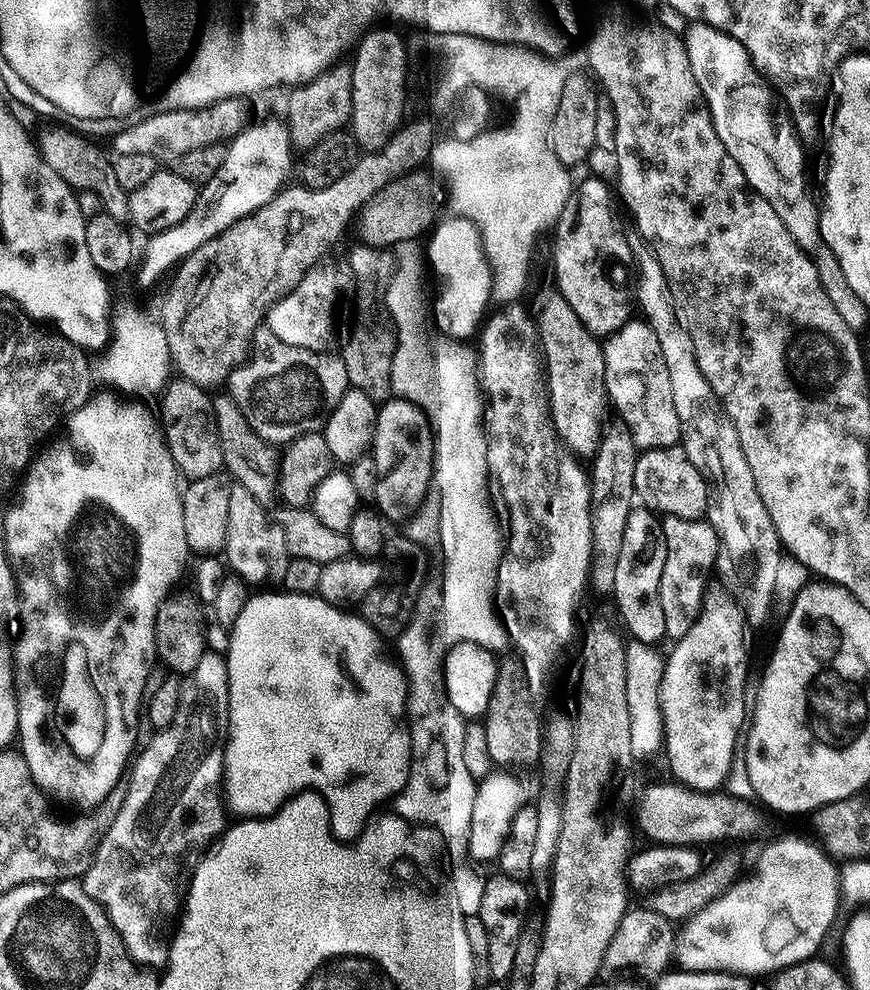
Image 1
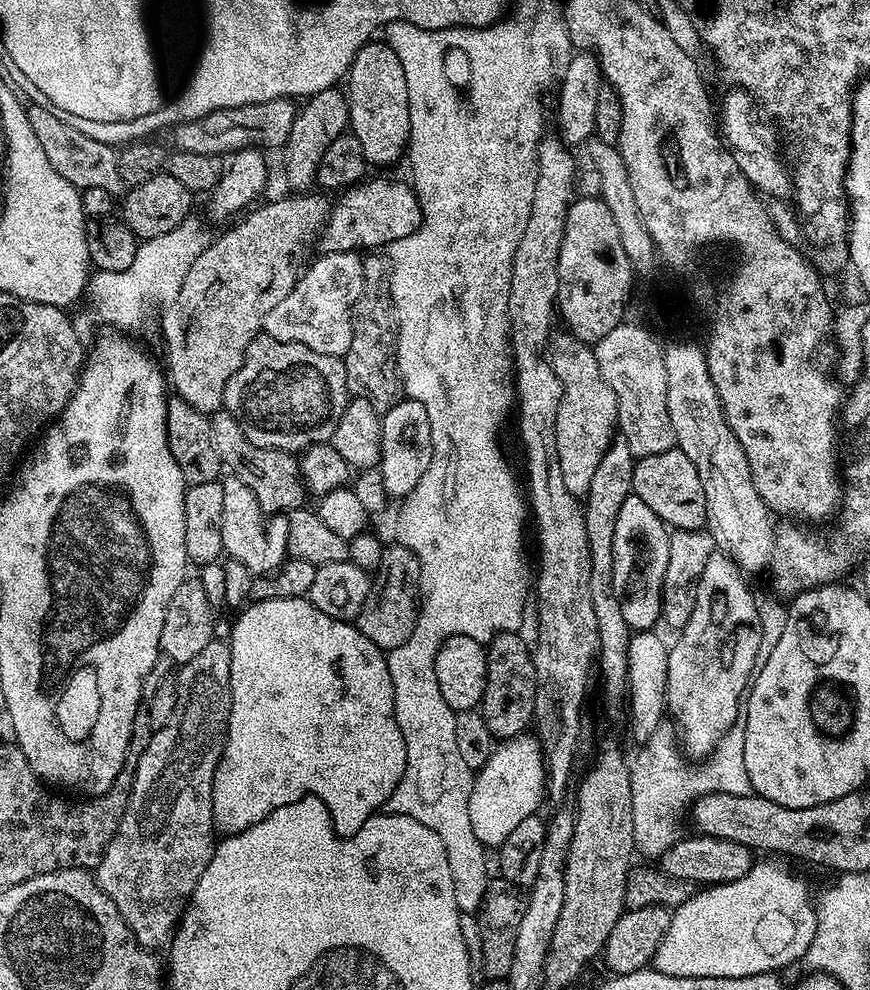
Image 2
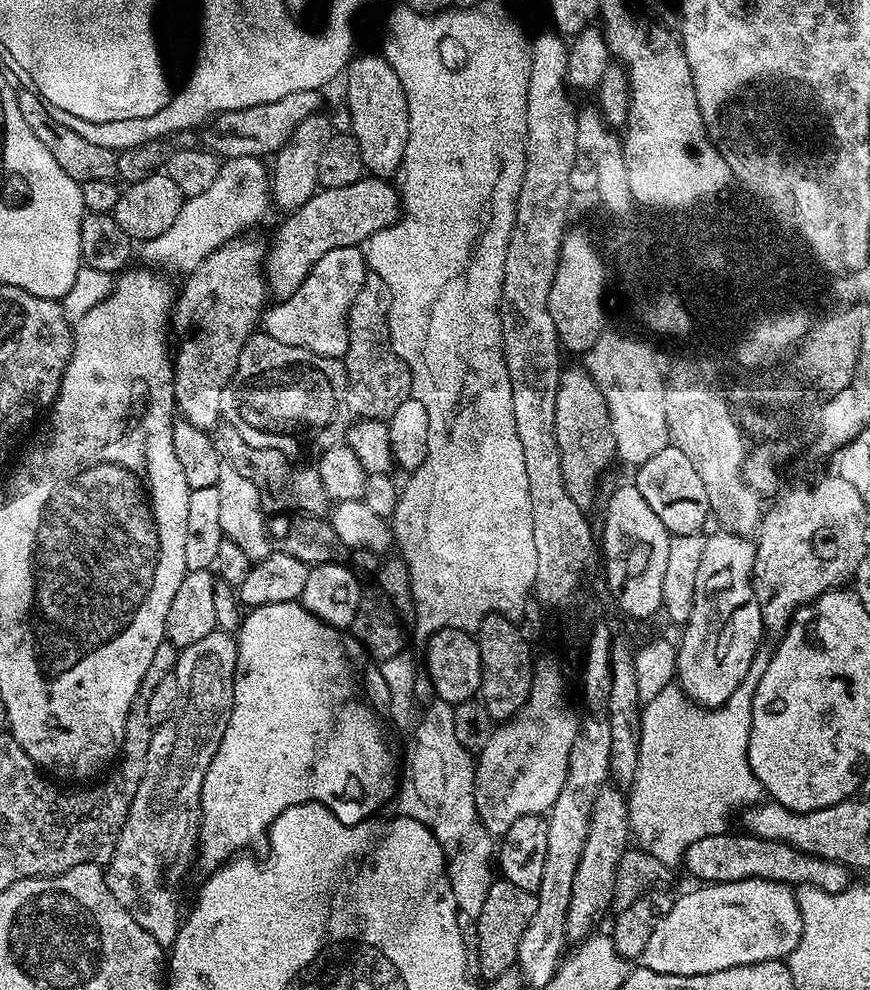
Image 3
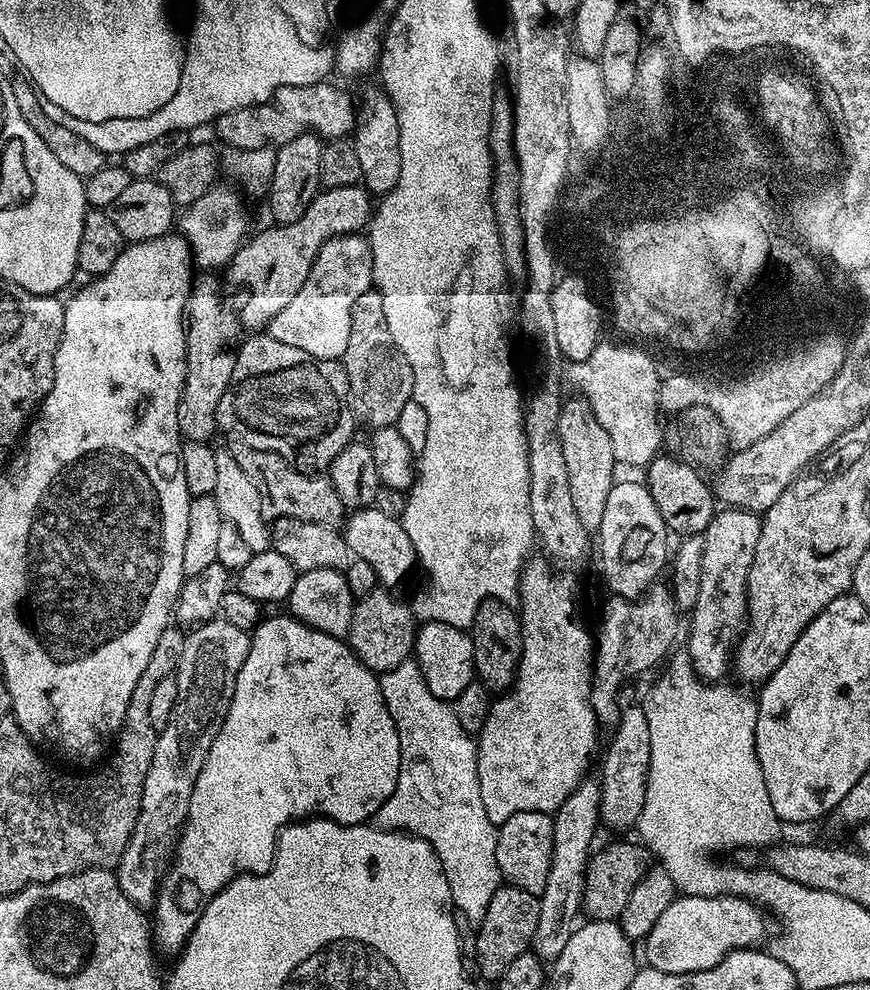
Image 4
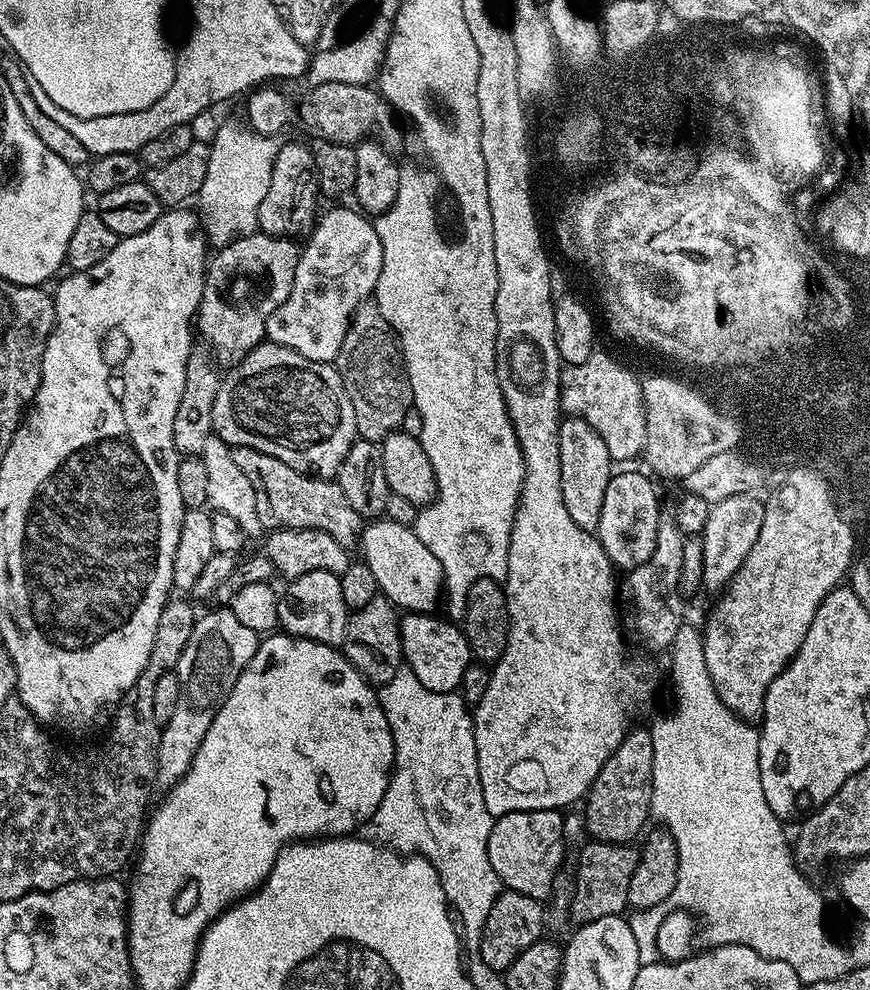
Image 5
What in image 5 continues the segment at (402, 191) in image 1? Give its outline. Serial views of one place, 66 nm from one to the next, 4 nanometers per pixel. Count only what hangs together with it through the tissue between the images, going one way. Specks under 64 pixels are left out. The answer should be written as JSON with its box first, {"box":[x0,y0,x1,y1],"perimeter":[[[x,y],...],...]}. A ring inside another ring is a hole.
{"box":[198,231,301,366],"perimeter":[[[257,231],[253,236],[238,238],[234,242],[223,245],[220,252],[211,257],[204,273],[204,293],[200,299],[198,313],[198,332],[205,336],[217,365],[235,366],[241,364],[265,339],[266,322],[282,302],[290,294],[296,277],[296,267],[300,261],[301,245],[295,239],[287,236],[267,236],[265,232]]]}

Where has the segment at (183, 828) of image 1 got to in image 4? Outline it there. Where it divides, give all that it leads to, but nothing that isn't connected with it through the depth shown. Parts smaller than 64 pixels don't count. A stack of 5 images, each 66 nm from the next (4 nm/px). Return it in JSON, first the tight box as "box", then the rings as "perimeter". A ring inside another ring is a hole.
{"box":[114,618,251,910],"perimeter":[[[209,618],[205,624],[193,627],[184,637],[182,658],[174,673],[178,682],[178,702],[174,702],[174,710],[166,726],[159,729],[154,758],[150,762],[150,770],[146,770],[146,782],[142,786],[136,825],[114,869],[122,894],[126,894],[126,898],[130,898],[130,902],[141,910],[151,909],[156,903],[162,869],[166,864],[164,851],[167,848],[169,851],[174,833],[188,815],[194,782],[198,782],[206,754],[210,754],[210,746],[226,718],[234,698],[238,670],[242,670],[242,662],[246,662],[251,645],[247,631],[223,618]]]}

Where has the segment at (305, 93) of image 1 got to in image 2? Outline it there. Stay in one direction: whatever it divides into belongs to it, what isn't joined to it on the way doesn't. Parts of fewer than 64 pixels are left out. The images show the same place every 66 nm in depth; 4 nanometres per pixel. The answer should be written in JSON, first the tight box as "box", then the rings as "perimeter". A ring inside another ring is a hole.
{"box":[282,87,348,193],"perimeter":[[[339,87],[322,90],[307,97],[299,105],[290,138],[282,149],[284,180],[292,187],[289,189],[293,193],[307,193],[311,189],[308,187],[316,184],[316,171],[321,154],[326,150],[326,146],[330,146],[330,142],[334,142],[334,138],[345,135],[348,127],[348,97]]]}

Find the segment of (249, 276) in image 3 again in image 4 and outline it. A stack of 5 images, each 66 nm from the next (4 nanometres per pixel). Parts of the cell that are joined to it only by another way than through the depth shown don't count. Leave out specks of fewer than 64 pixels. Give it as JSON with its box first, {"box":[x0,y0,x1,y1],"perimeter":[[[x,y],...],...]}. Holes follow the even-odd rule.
{"box":[178,274,238,442],"perimeter":[[[204,274],[201,280],[199,277],[195,281],[192,295],[188,298],[184,330],[186,378],[178,402],[178,430],[185,441],[208,442],[213,439],[212,435],[217,435],[218,402],[222,402],[222,394],[226,394],[236,365],[234,345],[237,343],[238,320],[233,313],[231,316],[224,309],[224,296],[219,292],[220,284],[212,276],[215,275]]]}

